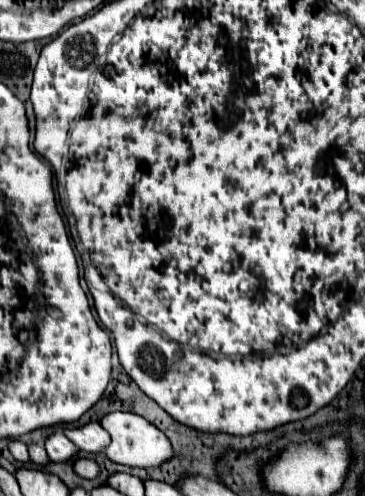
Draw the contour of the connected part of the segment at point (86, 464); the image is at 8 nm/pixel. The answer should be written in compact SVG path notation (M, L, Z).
M77 459L73 463L73 467L75 467L75 473L85 477L85 479L95 479L99 475L99 471L101 471L99 465L93 459Z

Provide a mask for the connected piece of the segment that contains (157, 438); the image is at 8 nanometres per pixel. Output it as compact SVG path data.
M115 411L105 415L101 419L101 425L111 435L111 445L105 449L105 455L119 465L149 469L149 467L159 467L165 461L171 461L173 457L173 447L169 445L169 439L165 437L165 433L161 433L153 423L145 421L141 415Z

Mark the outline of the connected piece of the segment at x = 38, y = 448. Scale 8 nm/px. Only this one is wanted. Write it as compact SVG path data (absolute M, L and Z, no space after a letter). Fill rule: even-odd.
M29 445L29 455L31 455L31 461L35 465L47 465L49 463L49 455L45 453L45 447L43 445Z

